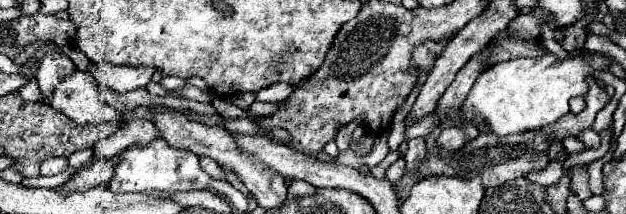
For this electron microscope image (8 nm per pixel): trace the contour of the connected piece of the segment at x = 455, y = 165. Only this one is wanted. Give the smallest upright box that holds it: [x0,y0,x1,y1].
[417,81,609,187]

